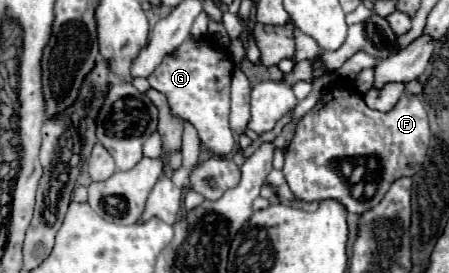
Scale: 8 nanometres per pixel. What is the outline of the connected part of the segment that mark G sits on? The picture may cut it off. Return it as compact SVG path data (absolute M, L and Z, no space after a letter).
M185 40L175 50L175 56L165 56L165 60L151 72L149 84L163 92L173 108L175 116L189 120L197 132L201 142L209 152L217 156L227 156L235 150L235 140L229 128L229 72L233 70L231 60L225 52L213 46L213 42L201 40Z

